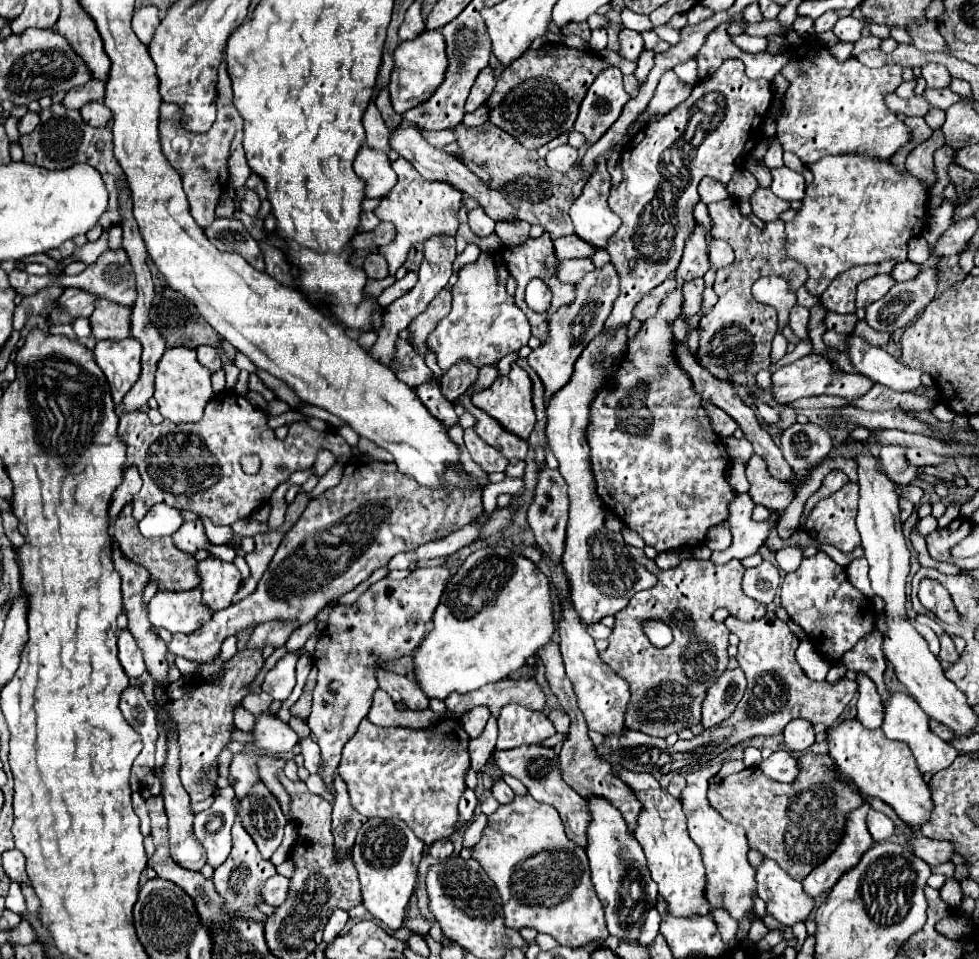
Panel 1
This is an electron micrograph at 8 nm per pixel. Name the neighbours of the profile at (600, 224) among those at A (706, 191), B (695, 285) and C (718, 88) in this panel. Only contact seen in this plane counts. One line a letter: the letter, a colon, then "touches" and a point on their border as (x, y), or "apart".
A: apart
B: apart
C: touches (615, 214)

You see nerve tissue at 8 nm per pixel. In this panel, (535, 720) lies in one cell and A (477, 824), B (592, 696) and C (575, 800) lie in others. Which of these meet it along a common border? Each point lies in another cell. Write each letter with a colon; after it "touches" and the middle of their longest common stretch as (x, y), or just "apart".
A: apart
B: apart
C: touches (518, 746)

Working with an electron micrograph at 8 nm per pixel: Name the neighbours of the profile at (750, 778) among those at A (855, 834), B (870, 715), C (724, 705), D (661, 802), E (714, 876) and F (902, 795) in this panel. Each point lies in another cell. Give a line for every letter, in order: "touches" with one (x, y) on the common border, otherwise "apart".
A: touches (838, 840)
B: apart
C: apart
D: apart
E: touches (727, 821)
F: touches (857, 787)

